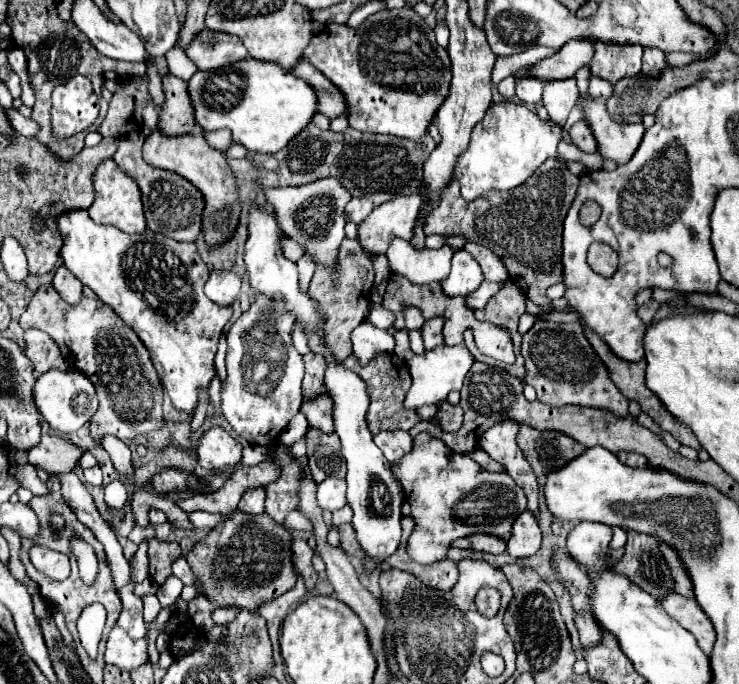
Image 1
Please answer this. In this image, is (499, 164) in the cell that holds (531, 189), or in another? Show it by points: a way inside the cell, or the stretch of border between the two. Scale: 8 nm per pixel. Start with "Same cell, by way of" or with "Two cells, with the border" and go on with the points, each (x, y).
Two cells, with the border (454, 177), (459, 182), (459, 191), (461, 191), (462, 198), (468, 202), (473, 202), (491, 191), (517, 188), (548, 158), (557, 157)

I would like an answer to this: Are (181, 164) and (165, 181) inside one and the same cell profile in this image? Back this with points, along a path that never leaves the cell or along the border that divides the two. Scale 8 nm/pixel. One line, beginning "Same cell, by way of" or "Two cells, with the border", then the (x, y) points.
Two cells, with the border (142, 142), (144, 162), (156, 168), (176, 172), (176, 174), (184, 176), (192, 184), (195, 184), (196, 188), (200, 189), (205, 198), (203, 221)

